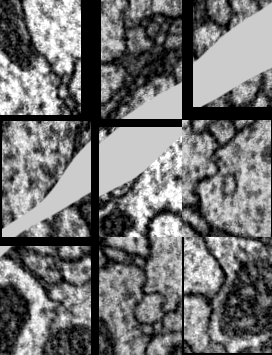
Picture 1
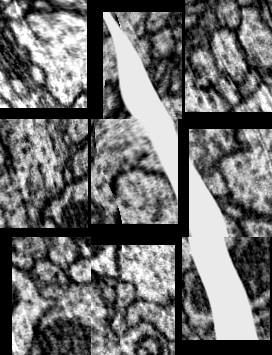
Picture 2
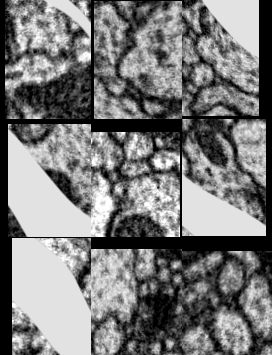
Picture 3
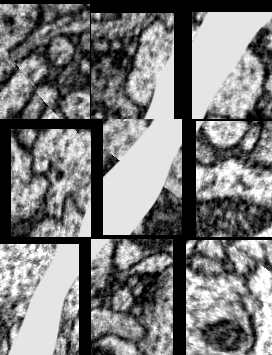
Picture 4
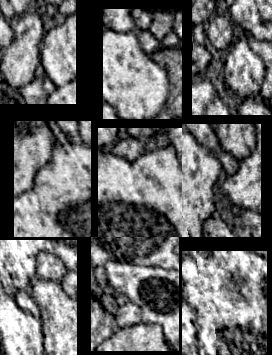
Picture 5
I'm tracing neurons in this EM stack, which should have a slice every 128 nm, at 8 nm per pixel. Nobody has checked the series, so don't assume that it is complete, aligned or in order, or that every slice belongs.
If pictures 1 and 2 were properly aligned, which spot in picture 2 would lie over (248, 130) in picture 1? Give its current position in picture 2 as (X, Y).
(257, 88)

